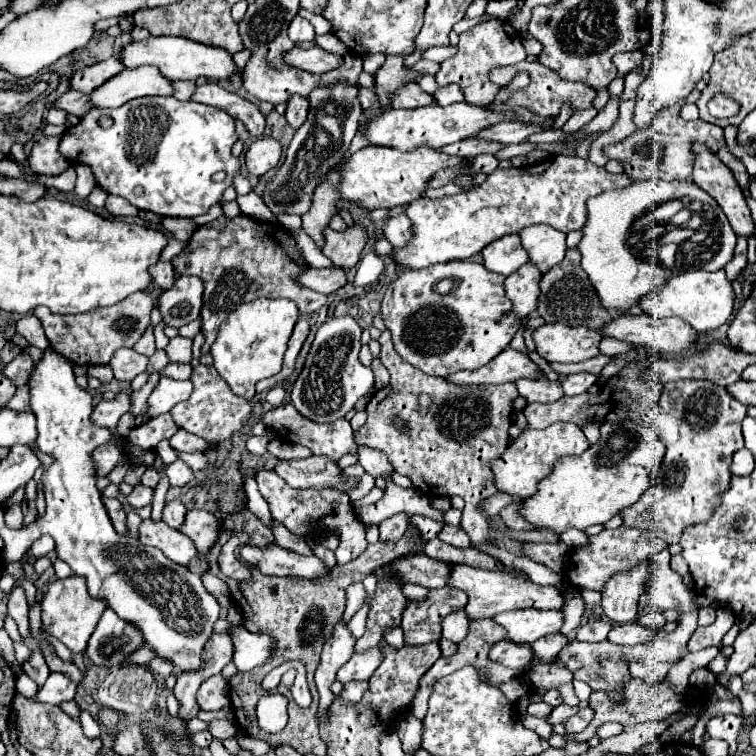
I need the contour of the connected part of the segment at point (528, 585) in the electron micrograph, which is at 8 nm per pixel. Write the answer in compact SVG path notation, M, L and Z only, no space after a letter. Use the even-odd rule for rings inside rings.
M452 565L452 575L448 577L448 585L462 589L468 595L466 615L468 619L488 619L502 611L512 609L540 609L561 610L564 605L564 595L556 587L542 587L528 579L520 579L514 573L510 573L512 567L508 567L504 573L500 571L486 571L486 569L474 569L468 565Z

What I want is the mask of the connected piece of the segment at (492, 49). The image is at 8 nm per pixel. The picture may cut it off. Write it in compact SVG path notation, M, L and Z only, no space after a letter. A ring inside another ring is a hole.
M490 19L486 23L476 25L474 29L460 33L460 43L458 51L454 57L446 59L440 63L440 71L436 73L436 83L438 87L446 87L450 83L460 85L464 93L464 101L470 105L490 105L500 91L498 85L494 85L488 79L488 73L492 67L498 65L516 65L518 61L526 59L526 51L520 41L520 33L510 25L510 21L500 21L500 19Z

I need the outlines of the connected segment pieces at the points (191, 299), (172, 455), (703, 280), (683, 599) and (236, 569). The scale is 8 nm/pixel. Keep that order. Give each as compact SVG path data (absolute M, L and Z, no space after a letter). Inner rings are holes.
M182 275L176 279L176 285L160 295L160 313L166 325L182 327L200 317L204 283L200 277Z
M168 439L160 441L160 445L156 447L156 453L160 455L160 459L162 459L162 465L164 465L164 467L166 467L166 465L170 465L170 463L174 463L174 461L178 461L178 455L180 455L174 447L170 447Z
M686 271L670 277L660 289L652 289L648 297L640 299L640 309L652 317L680 317L696 331L712 331L724 325L734 307L734 291L732 283L726 279L726 273L714 271Z
M668 549L656 553L656 557L650 557L650 563L652 563L650 577L644 585L650 605L662 611L678 609L680 613L696 609L694 595L684 587L682 577L670 567Z
M232 533L232 537L222 545L222 551L218 555L218 565L220 565L220 571L224 577L236 579L236 581L250 581L252 579L250 567L244 563L238 563L238 559L234 555L236 547L240 547L244 543L248 543L246 533Z

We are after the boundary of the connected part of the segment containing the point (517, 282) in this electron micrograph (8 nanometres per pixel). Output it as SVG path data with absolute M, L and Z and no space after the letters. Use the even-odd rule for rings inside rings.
M532 261L524 263L520 269L516 269L516 273L506 277L504 281L506 297L514 303L514 313L518 315L518 319L526 319L536 311L540 279L542 273L536 269L536 265L532 265Z

